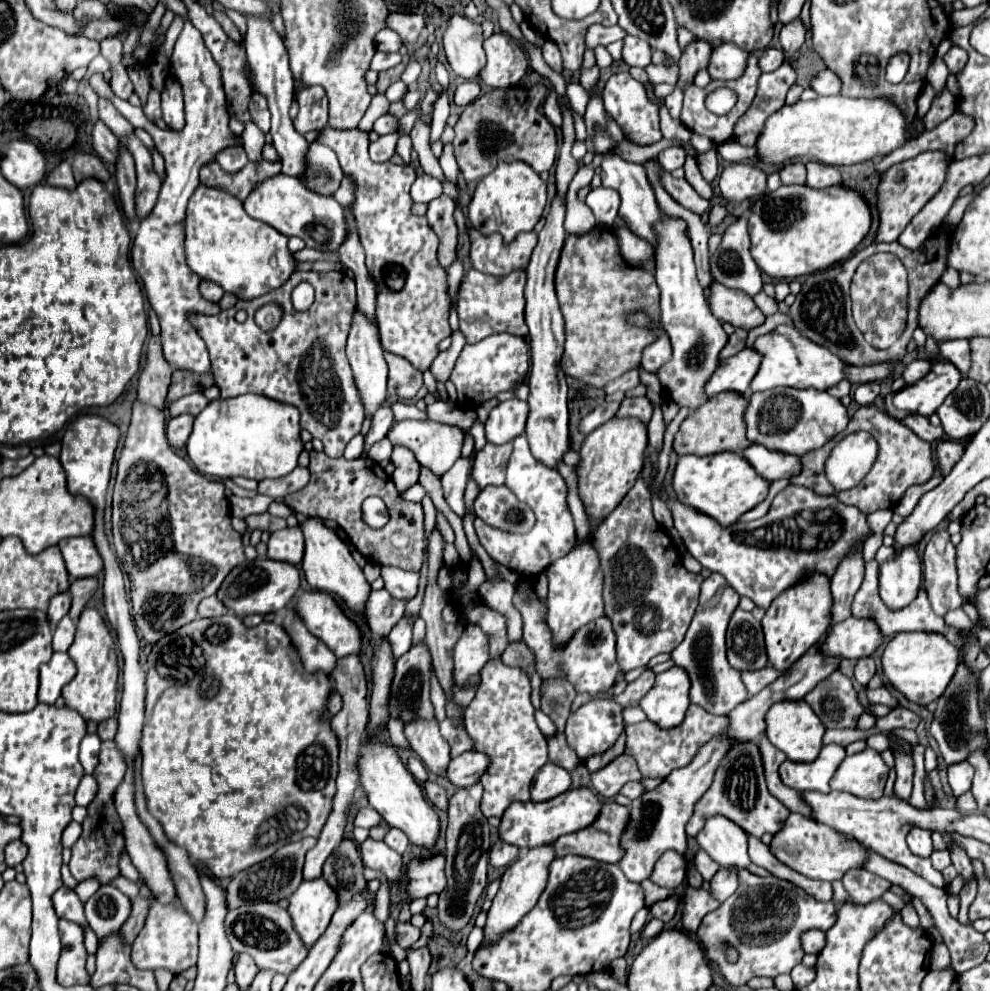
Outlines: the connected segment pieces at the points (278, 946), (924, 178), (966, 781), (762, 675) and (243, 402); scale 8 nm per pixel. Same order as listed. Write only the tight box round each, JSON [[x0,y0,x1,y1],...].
[[226,901,308,975],[876,151,950,243],[948,761,974,797],[742,665,780,695],[186,395,304,481]]

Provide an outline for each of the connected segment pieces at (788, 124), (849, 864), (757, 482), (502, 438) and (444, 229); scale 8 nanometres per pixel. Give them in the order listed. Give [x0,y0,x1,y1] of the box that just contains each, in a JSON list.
[[756,95,924,165],[770,813,866,881],[674,451,770,525],[484,399,528,445],[426,195,458,267]]

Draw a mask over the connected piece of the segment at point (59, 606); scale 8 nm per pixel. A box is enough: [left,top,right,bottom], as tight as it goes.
[48,591,70,625]

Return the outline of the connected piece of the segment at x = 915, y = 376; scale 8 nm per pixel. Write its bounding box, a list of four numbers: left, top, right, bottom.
[902,359,932,385]

